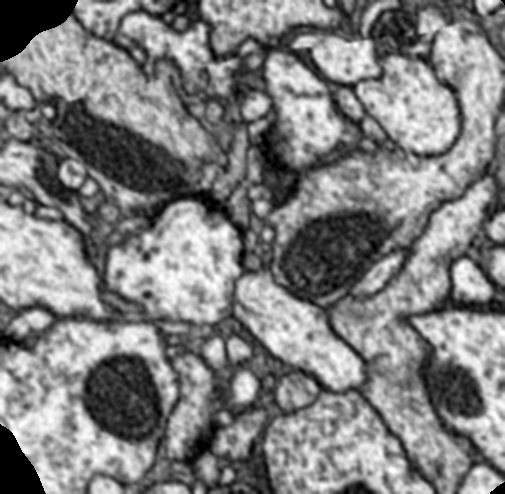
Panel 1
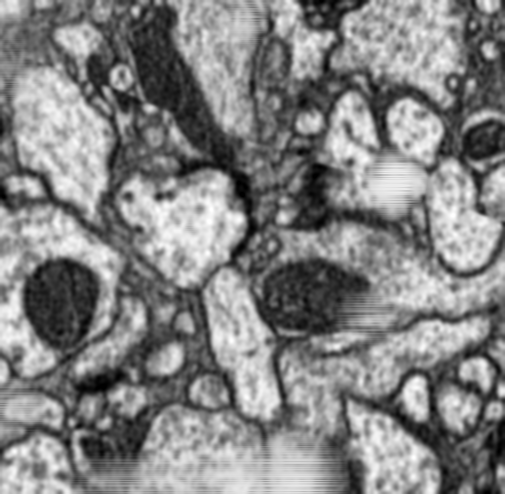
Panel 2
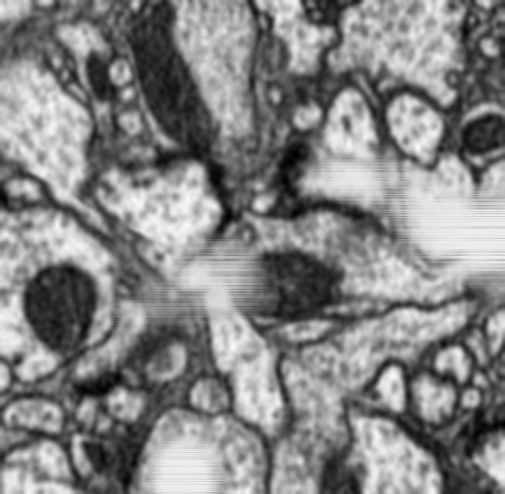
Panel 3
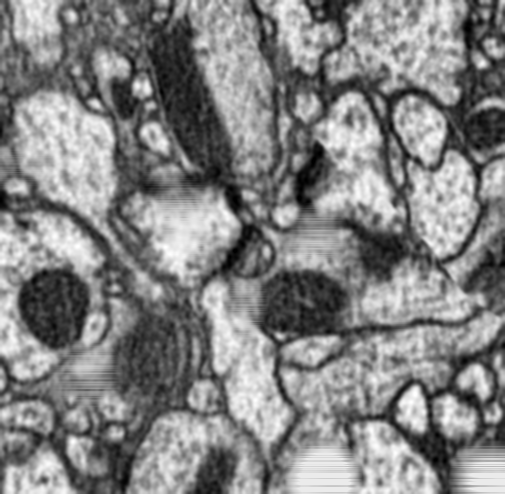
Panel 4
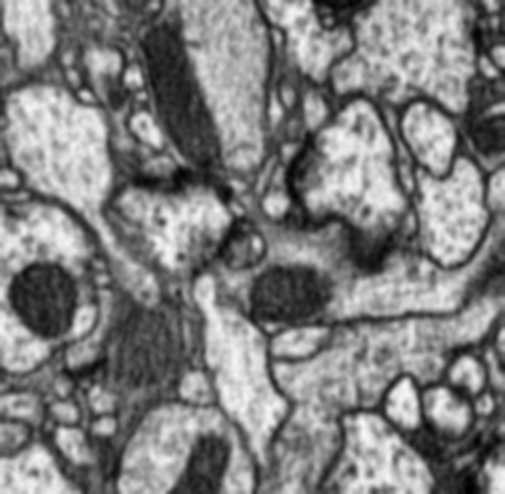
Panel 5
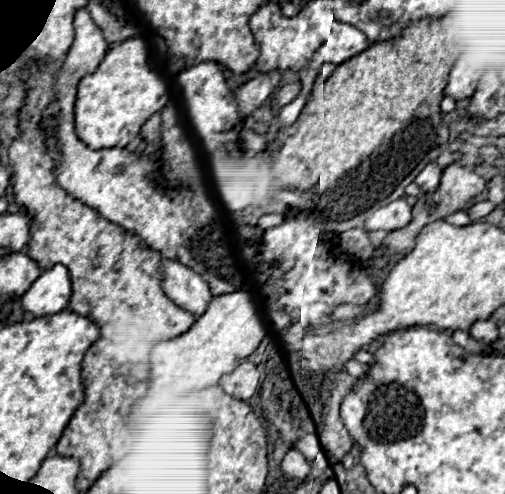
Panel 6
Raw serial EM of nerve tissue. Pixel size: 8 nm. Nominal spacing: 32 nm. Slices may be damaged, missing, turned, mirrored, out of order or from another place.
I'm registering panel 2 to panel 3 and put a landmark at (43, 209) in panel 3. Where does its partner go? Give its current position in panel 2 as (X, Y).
(42, 205)

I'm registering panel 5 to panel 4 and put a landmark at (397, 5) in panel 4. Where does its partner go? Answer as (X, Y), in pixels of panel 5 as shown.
(406, 13)

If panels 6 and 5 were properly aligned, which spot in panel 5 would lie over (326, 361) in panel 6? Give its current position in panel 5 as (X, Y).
(127, 286)

